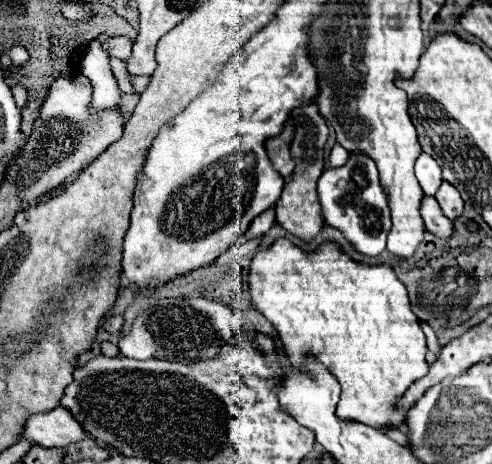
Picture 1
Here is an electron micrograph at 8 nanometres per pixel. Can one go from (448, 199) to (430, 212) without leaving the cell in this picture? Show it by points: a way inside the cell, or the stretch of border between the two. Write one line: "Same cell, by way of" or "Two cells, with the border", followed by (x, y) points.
Two cells, with the border (434, 196), (437, 199), (437, 202), (439, 203), (439, 206), (441, 207), (443, 214), (447, 218), (449, 218), (449, 220), (452, 221)

